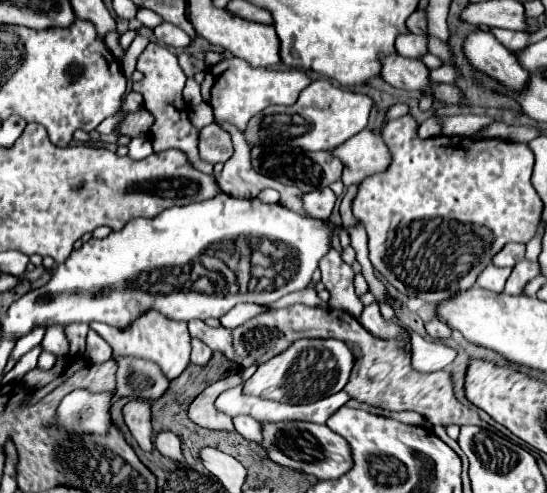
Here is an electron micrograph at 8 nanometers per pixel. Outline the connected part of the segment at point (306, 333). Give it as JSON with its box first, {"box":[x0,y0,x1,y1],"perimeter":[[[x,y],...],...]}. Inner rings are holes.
{"box":[189,304,483,426],"perimeter":[[[293,304],[289,308],[269,310],[267,314],[259,314],[235,330],[227,330],[223,326],[211,328],[201,320],[191,320],[189,332],[193,338],[199,338],[201,342],[205,342],[213,352],[225,354],[229,360],[237,362],[239,366],[259,366],[267,362],[269,358],[273,358],[275,354],[281,354],[283,350],[287,350],[287,346],[291,346],[291,342],[299,338],[337,338],[337,340],[343,340],[351,348],[353,358],[355,358],[351,378],[343,388],[351,398],[357,398],[361,402],[367,402],[371,406],[379,406],[385,410],[415,410],[427,416],[435,426],[437,424],[483,426],[483,420],[479,418],[479,414],[463,406],[455,398],[451,374],[447,370],[437,370],[431,374],[421,374],[413,370],[411,358],[397,348],[397,342],[371,336],[359,324],[359,320],[351,318],[351,314],[345,314],[343,310]]]}

